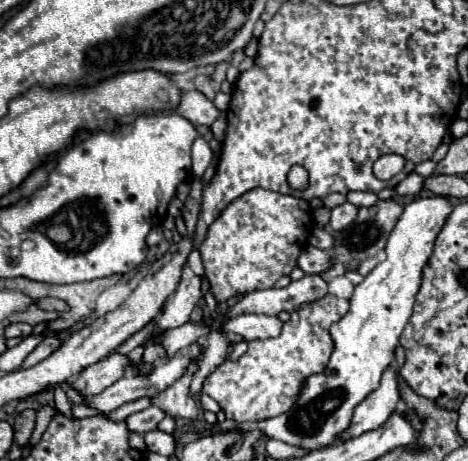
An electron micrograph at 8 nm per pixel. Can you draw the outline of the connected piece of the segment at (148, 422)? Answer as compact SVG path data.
M147 407L147 409L143 409L143 411L139 411L139 413L133 413L133 415L129 415L127 417L127 427L133 431L133 433L147 433L147 431L153 431L153 429L157 429L157 423L161 421L165 417L165 413L161 411L161 409L157 409L157 407Z

